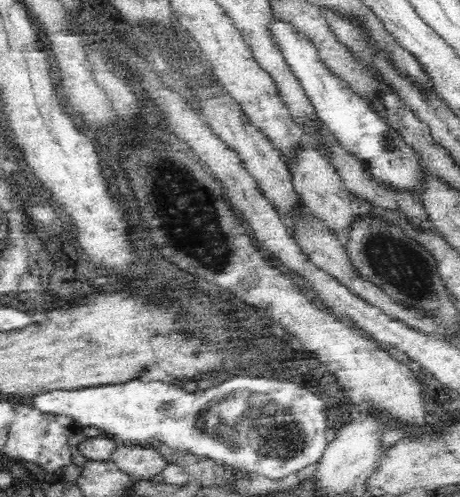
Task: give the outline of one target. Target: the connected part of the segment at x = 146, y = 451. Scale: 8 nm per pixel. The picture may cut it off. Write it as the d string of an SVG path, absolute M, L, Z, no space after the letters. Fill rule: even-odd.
M116 445L108 460L132 481L150 480L160 474L167 464L156 449L126 445Z

